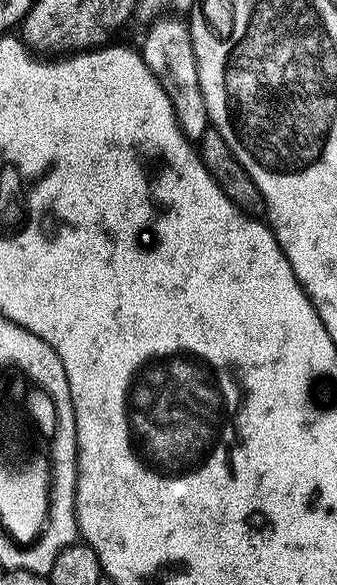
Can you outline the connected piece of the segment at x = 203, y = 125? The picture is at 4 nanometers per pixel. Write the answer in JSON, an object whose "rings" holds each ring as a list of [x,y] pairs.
{"rings":[[[156,19],[148,29],[148,35],[144,39],[142,56],[144,62],[150,67],[150,71],[162,83],[170,103],[174,107],[176,121],[180,124],[180,130],[188,136],[188,140],[199,142],[200,136],[210,128],[208,112],[206,111],[206,99],[202,99],[202,91],[198,83],[198,63],[194,55],[194,43],[192,32],[187,24],[176,19]]]}

